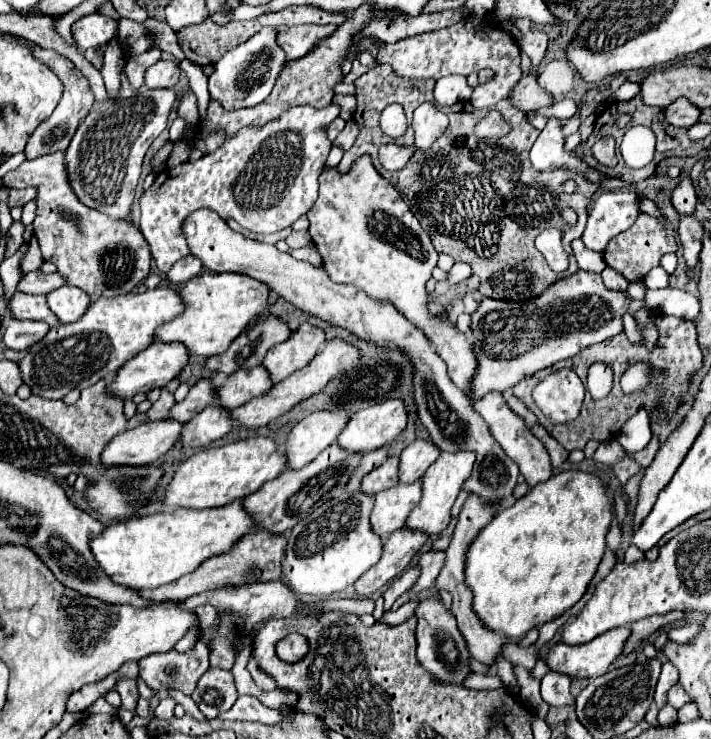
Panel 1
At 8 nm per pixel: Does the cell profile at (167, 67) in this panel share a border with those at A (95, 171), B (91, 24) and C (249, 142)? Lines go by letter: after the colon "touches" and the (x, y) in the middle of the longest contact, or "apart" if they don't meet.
A: touches (156, 89)
B: apart
C: apart

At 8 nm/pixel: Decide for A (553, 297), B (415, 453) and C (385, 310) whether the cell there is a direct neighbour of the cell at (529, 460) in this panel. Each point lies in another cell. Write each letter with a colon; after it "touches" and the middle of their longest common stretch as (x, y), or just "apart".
A: touches (487, 394)
B: apart
C: touches (493, 436)

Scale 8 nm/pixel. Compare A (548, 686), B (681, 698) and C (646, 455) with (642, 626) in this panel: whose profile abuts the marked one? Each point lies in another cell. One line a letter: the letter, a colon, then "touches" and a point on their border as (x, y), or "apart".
A: apart
B: apart
C: apart

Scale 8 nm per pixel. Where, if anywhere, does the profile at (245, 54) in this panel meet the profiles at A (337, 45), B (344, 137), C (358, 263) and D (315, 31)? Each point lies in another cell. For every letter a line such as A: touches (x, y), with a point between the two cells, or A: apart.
A: touches (254, 105)
B: apart
C: apart
D: touches (280, 46)

